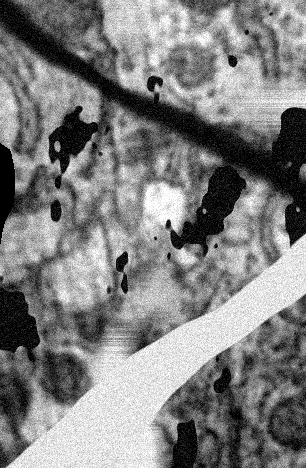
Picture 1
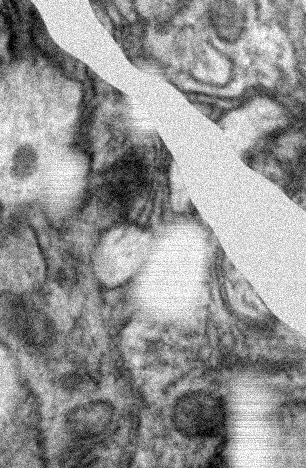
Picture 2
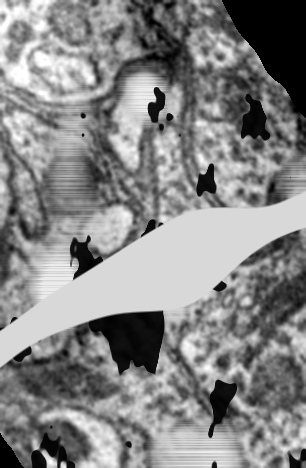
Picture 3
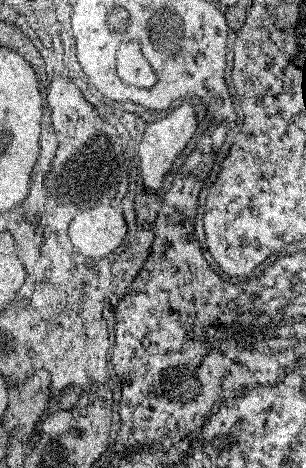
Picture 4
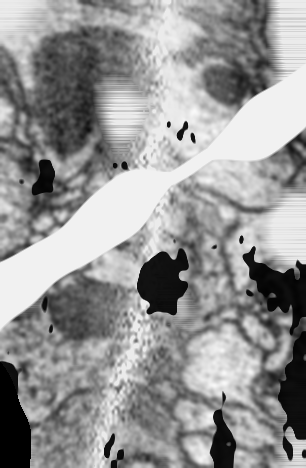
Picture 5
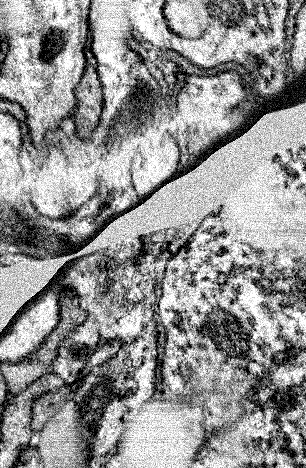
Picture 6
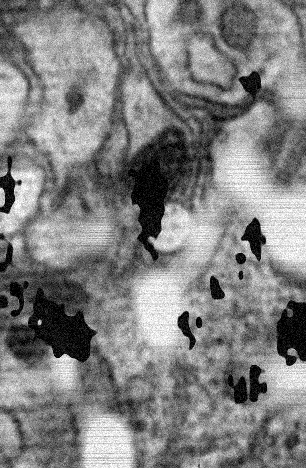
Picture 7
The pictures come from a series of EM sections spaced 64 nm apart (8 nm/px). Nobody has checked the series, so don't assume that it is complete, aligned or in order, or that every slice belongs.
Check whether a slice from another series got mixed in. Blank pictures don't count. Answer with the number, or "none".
5

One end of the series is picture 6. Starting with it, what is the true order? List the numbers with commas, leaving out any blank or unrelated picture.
6, 4, 7, 3, 2, 1

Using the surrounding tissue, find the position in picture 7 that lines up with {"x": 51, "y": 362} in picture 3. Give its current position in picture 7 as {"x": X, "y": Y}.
{"x": 60, "y": 277}

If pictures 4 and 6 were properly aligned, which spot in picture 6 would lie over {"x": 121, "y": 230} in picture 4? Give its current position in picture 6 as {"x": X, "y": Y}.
{"x": 178, "y": 159}

